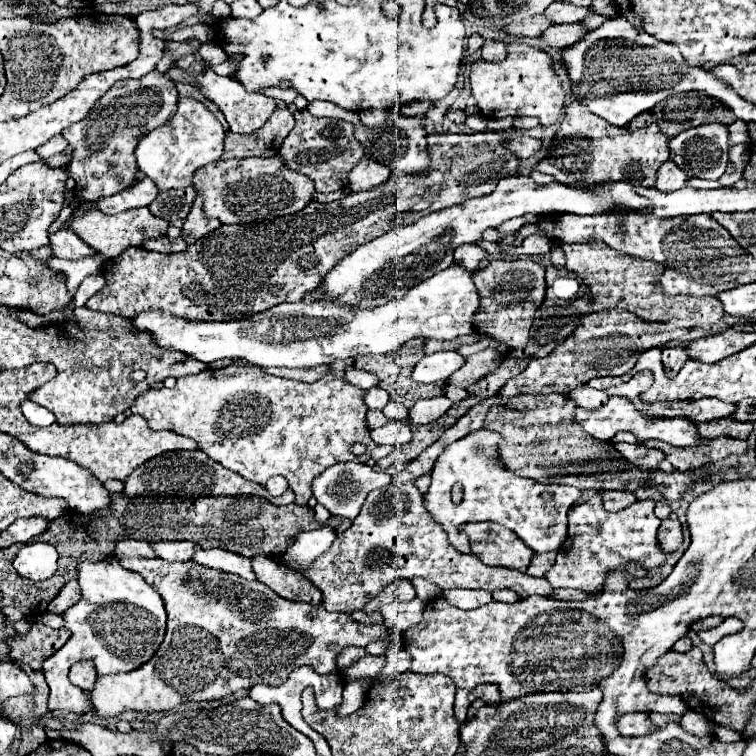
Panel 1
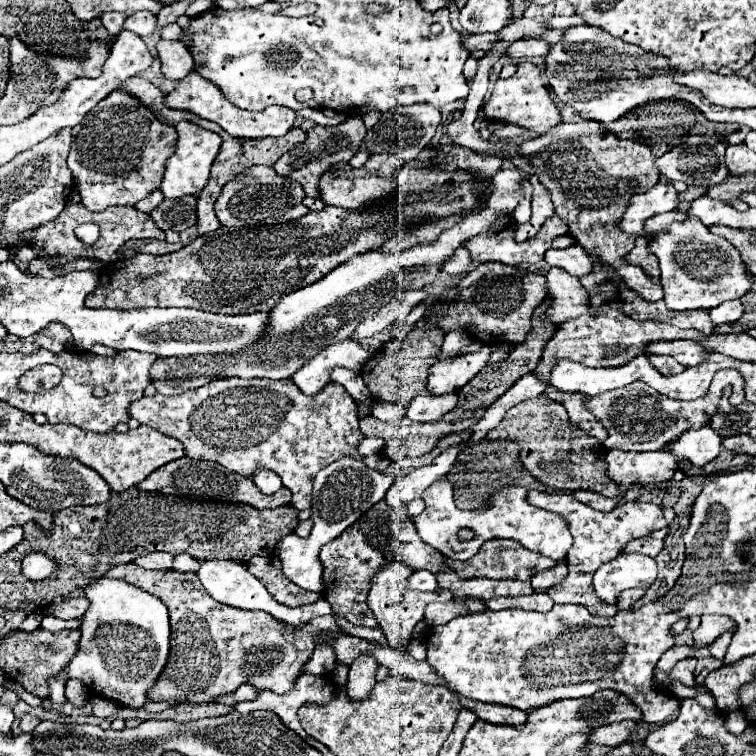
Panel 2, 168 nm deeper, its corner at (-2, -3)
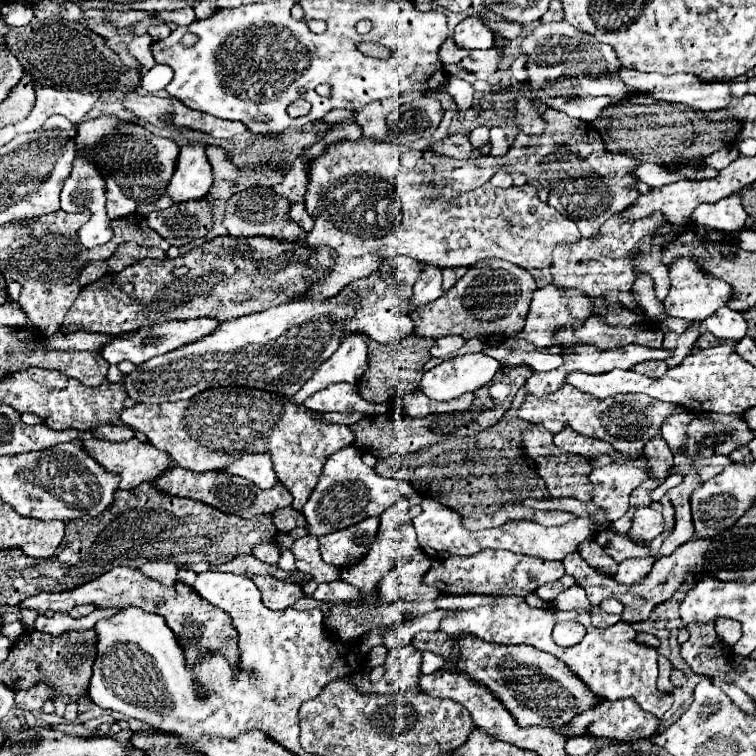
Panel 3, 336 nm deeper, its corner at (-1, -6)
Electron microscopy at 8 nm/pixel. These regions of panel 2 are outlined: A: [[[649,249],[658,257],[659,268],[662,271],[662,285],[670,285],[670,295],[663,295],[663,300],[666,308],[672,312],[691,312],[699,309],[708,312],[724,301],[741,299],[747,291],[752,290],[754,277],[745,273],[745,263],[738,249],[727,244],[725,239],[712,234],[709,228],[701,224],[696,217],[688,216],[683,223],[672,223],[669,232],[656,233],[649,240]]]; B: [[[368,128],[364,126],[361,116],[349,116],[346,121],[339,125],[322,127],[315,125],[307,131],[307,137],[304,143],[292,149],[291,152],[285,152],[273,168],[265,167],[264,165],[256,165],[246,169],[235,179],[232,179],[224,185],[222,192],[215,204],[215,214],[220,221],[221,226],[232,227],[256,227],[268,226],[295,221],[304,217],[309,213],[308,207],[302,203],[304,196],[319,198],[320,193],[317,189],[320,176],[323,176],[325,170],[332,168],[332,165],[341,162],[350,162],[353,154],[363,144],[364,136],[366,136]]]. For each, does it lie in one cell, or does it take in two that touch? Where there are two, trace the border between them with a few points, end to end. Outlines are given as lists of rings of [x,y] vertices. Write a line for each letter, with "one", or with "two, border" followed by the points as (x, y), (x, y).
A: one
B: two, border (273, 167), (278, 174), (294, 180), (305, 195)

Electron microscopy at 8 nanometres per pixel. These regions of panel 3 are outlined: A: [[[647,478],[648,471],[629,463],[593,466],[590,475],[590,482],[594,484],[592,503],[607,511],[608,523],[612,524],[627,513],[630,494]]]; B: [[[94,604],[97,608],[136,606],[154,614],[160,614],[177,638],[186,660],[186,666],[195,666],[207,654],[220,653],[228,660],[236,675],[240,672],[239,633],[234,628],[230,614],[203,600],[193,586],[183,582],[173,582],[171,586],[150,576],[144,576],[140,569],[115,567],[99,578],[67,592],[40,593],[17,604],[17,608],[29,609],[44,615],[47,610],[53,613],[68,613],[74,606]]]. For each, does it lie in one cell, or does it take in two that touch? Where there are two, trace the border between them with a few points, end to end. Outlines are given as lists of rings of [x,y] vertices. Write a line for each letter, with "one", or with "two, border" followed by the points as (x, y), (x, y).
A: one
B: one

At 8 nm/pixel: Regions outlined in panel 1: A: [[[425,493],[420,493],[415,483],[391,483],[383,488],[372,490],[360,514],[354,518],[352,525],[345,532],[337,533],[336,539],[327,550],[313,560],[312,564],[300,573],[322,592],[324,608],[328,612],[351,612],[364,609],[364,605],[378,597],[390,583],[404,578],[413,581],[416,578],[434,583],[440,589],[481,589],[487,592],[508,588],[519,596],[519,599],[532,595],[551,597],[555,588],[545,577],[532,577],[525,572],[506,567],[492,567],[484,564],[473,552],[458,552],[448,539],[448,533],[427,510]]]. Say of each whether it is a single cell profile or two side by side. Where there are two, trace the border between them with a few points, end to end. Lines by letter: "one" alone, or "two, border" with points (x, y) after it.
A: one

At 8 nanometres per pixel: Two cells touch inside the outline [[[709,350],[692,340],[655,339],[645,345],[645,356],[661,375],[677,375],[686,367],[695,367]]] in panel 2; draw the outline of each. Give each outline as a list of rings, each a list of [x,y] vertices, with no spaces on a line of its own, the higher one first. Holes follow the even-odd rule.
[[[655,339],[645,345],[645,356],[672,356],[684,368],[695,367],[709,352],[700,343],[692,340]]]
[[[648,356],[648,359],[656,372],[660,372],[661,375],[677,375],[684,370],[684,365],[677,363],[672,356]]]

